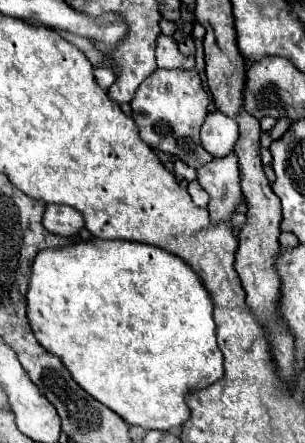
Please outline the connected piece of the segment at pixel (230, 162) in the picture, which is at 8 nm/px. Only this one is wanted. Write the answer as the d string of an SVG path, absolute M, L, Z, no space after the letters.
M234 154L226 158L214 158L212 162L198 168L198 182L210 194L210 220L230 220L236 204L242 200L238 184L238 158Z

